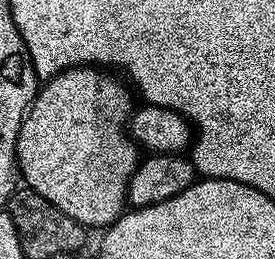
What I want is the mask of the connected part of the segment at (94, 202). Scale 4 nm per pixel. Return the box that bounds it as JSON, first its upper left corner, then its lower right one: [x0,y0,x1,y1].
[16,66,138,228]

